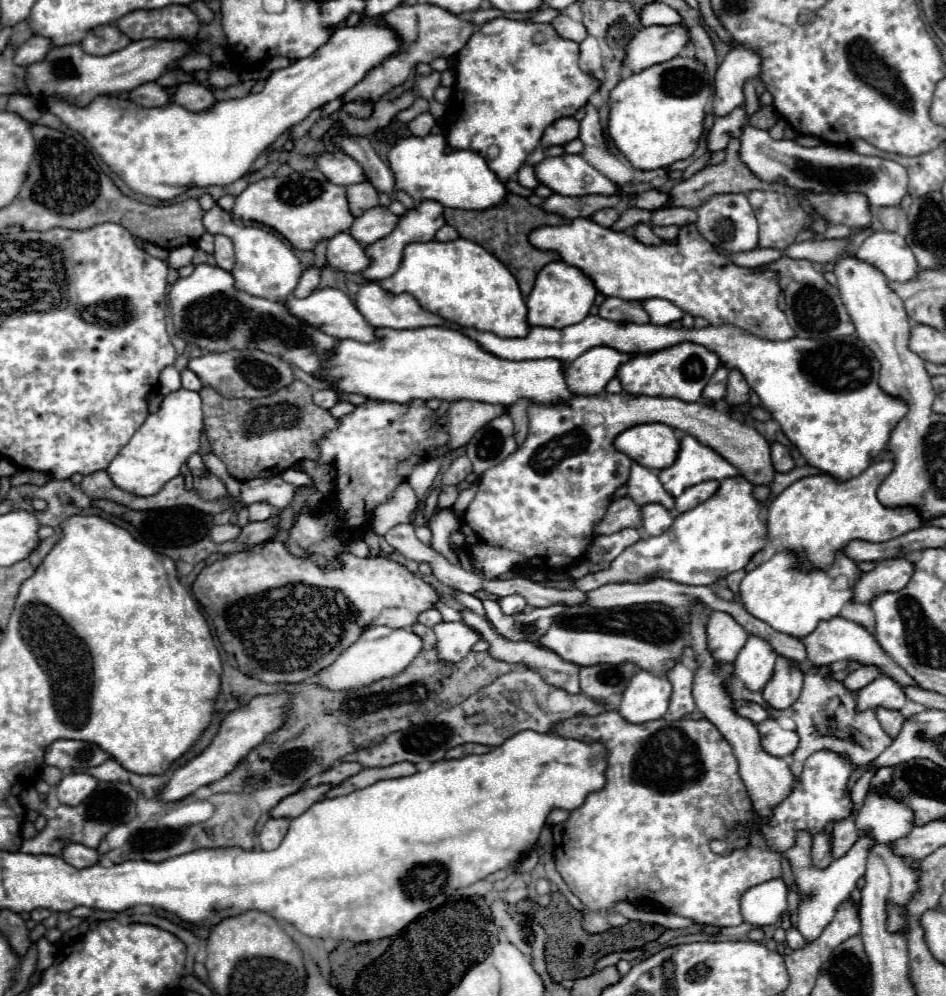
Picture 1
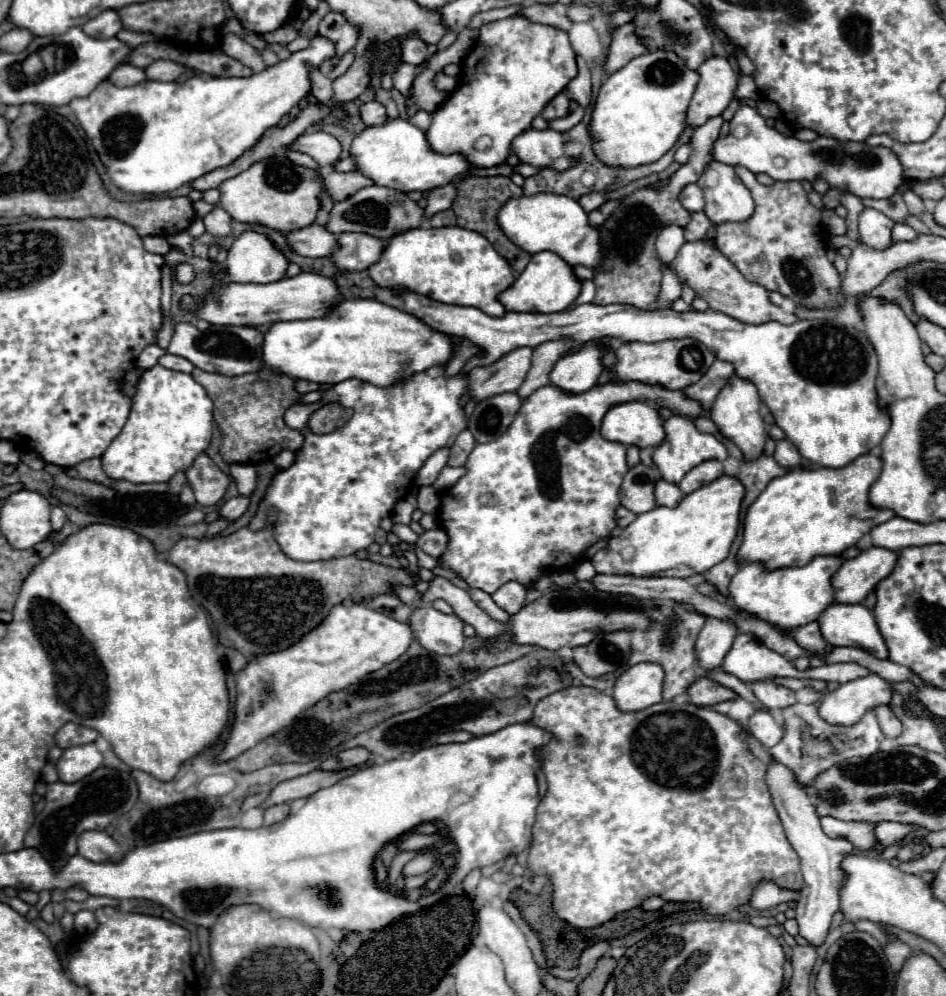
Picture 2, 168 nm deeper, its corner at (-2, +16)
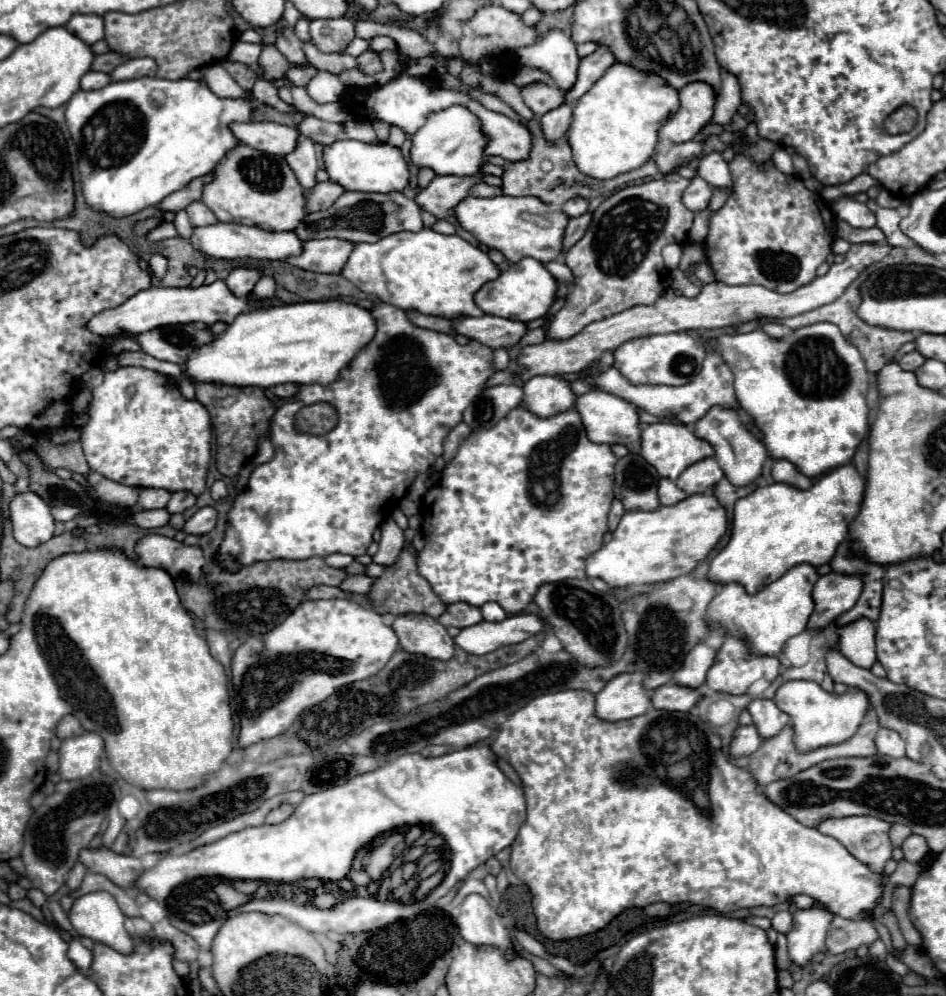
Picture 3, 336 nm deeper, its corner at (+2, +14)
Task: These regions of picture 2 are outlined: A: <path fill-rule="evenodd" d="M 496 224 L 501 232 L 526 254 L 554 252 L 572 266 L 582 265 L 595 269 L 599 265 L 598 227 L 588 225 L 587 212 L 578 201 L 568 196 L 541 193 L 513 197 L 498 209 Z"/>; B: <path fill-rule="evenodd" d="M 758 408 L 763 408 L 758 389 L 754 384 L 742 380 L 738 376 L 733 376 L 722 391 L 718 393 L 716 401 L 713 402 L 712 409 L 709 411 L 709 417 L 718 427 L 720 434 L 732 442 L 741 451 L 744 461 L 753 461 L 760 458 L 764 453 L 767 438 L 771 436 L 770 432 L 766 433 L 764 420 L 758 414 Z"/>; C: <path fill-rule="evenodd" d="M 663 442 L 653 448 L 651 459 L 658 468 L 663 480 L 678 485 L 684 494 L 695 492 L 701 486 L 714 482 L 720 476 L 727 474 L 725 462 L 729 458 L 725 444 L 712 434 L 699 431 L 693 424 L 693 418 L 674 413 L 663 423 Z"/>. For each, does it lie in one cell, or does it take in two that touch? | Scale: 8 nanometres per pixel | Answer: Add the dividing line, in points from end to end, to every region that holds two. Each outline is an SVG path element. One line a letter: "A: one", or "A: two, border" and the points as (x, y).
A: one
B: one
C: two, border (724, 462), (714, 458), (706, 459), (692, 467), (677, 484)

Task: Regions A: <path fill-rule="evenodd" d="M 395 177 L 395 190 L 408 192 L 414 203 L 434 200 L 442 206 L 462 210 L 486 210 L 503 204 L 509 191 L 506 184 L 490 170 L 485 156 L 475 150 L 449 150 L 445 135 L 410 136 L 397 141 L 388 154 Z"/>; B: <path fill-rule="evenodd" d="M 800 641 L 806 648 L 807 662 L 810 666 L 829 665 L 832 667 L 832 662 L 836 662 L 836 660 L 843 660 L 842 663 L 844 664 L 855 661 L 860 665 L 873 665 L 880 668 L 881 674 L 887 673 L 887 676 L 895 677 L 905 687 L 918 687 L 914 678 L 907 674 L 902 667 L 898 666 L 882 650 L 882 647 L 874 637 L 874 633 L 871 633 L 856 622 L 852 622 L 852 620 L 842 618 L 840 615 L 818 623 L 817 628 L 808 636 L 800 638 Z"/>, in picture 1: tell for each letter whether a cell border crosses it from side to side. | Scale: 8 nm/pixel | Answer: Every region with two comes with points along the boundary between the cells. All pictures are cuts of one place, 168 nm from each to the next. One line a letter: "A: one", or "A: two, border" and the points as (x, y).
A: one
B: one

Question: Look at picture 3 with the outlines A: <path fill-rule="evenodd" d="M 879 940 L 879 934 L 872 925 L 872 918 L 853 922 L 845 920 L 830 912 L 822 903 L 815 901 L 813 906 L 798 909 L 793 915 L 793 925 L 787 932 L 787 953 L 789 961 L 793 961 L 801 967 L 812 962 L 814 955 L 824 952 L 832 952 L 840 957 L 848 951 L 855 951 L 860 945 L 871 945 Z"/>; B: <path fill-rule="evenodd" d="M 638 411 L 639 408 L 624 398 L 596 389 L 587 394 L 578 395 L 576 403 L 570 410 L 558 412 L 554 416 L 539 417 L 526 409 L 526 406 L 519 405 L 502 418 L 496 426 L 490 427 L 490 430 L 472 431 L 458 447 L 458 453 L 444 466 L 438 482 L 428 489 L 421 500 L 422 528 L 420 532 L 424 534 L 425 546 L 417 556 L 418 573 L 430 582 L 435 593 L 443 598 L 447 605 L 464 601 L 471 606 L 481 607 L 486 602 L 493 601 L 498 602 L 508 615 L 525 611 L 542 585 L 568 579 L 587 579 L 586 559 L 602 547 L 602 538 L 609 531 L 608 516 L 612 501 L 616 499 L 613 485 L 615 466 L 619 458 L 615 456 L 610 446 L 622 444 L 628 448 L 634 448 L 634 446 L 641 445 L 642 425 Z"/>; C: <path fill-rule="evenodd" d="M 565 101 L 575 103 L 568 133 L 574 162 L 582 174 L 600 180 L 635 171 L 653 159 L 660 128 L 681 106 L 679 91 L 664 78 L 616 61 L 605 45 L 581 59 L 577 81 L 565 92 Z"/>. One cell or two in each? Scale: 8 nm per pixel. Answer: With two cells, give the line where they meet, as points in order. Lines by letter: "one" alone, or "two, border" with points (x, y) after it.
A: two, border (834, 914), (826, 932), (824, 943), (826, 951)
B: two, border (573, 406), (581, 418), (586, 435), (596, 443), (610, 445)
C: two, border (617, 61), (595, 82), (574, 102)

